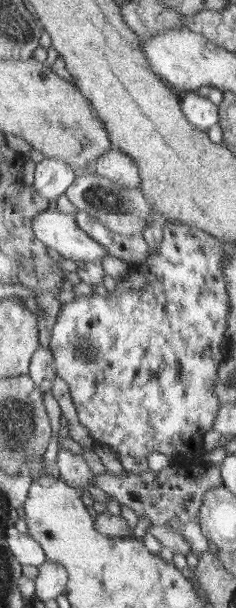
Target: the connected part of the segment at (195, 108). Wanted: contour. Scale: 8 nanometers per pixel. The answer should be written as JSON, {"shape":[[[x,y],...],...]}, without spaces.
{"shape":[[[194,91],[182,94],[181,112],[193,127],[206,132],[210,126],[218,122],[217,105]]]}

